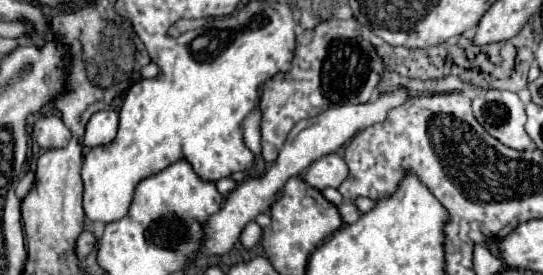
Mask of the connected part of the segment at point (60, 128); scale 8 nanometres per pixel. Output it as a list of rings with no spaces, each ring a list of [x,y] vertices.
[[[41,116],[33,124],[33,140],[41,148],[63,148],[69,144],[69,136],[71,132],[59,116]]]

